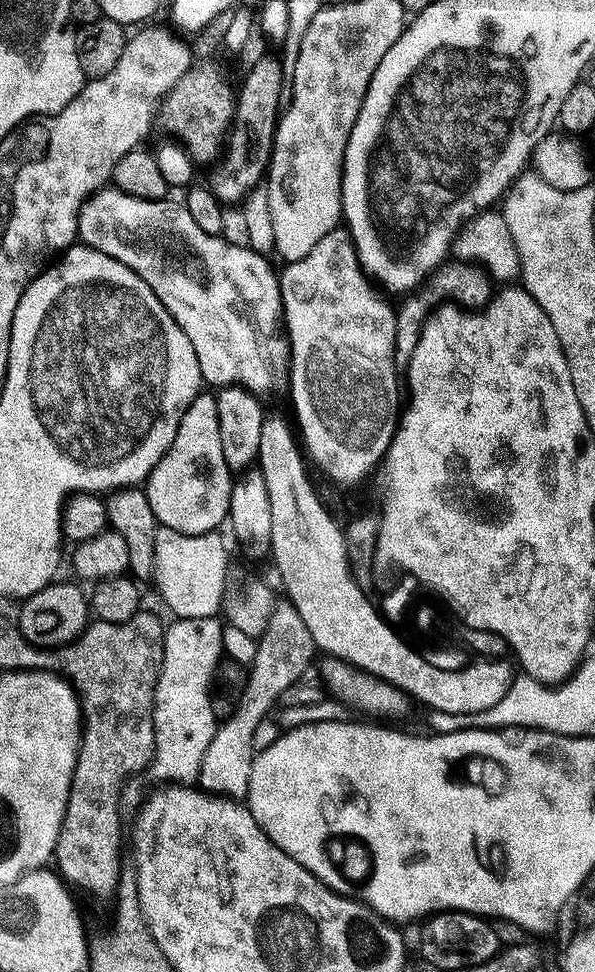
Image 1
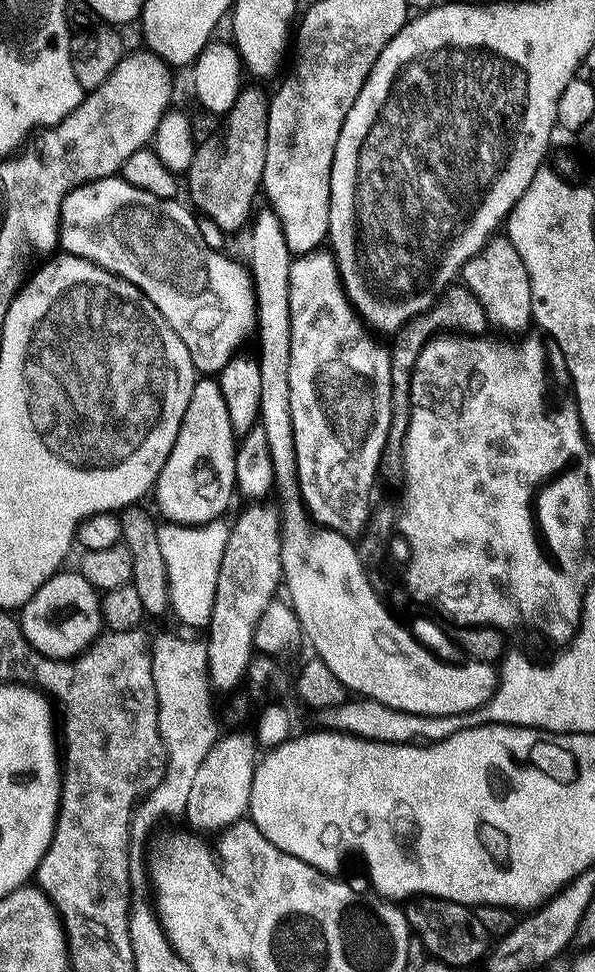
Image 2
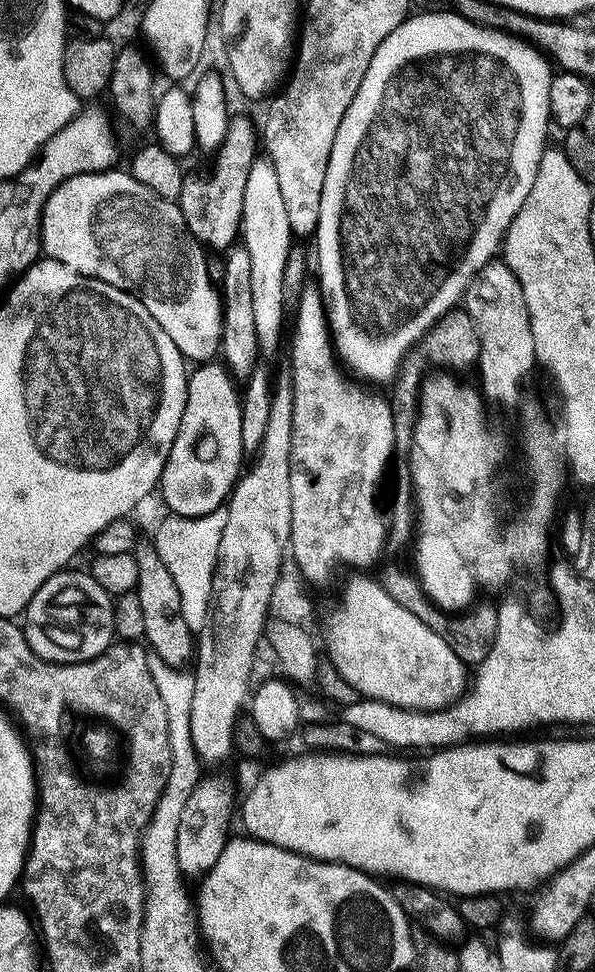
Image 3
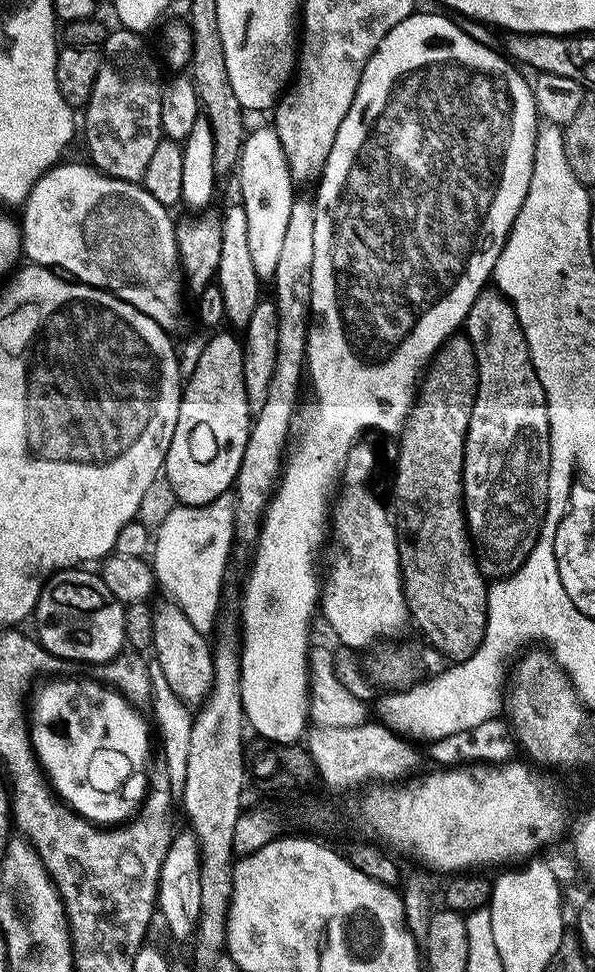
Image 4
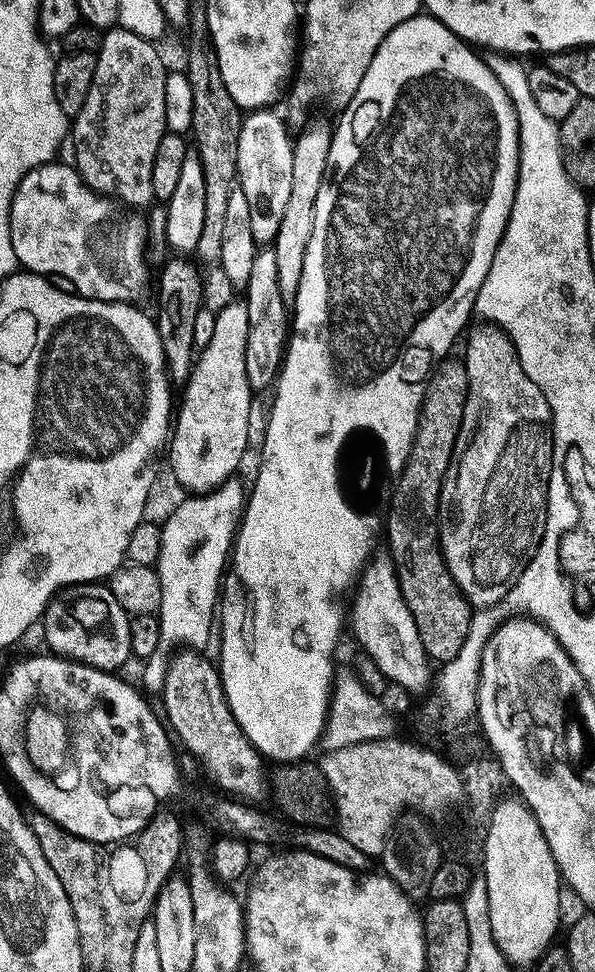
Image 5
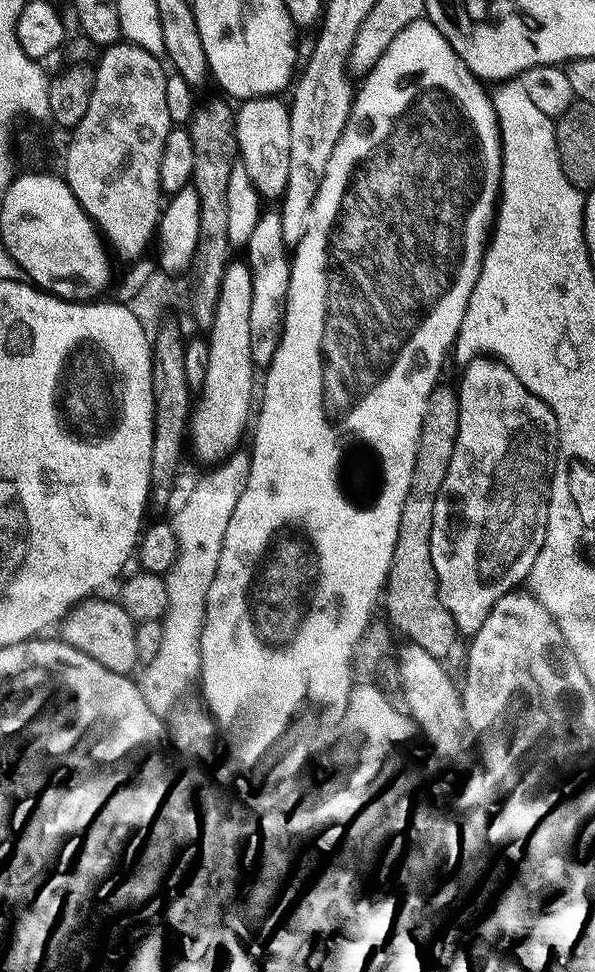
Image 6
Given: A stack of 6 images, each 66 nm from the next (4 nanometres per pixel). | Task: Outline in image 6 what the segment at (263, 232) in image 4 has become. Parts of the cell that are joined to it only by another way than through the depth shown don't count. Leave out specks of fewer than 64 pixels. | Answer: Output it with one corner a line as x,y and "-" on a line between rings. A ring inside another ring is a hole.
280,98
245,100
236,113
236,141
240,143
240,160
265,201
279,201
290,178
291,114
289,105
282,101

